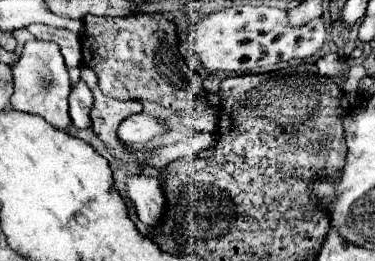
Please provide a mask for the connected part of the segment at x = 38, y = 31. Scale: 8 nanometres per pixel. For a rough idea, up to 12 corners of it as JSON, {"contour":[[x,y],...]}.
{"contour":[[45,24],[27,28],[37,40],[55,42],[65,64],[81,64],[79,36]]}

